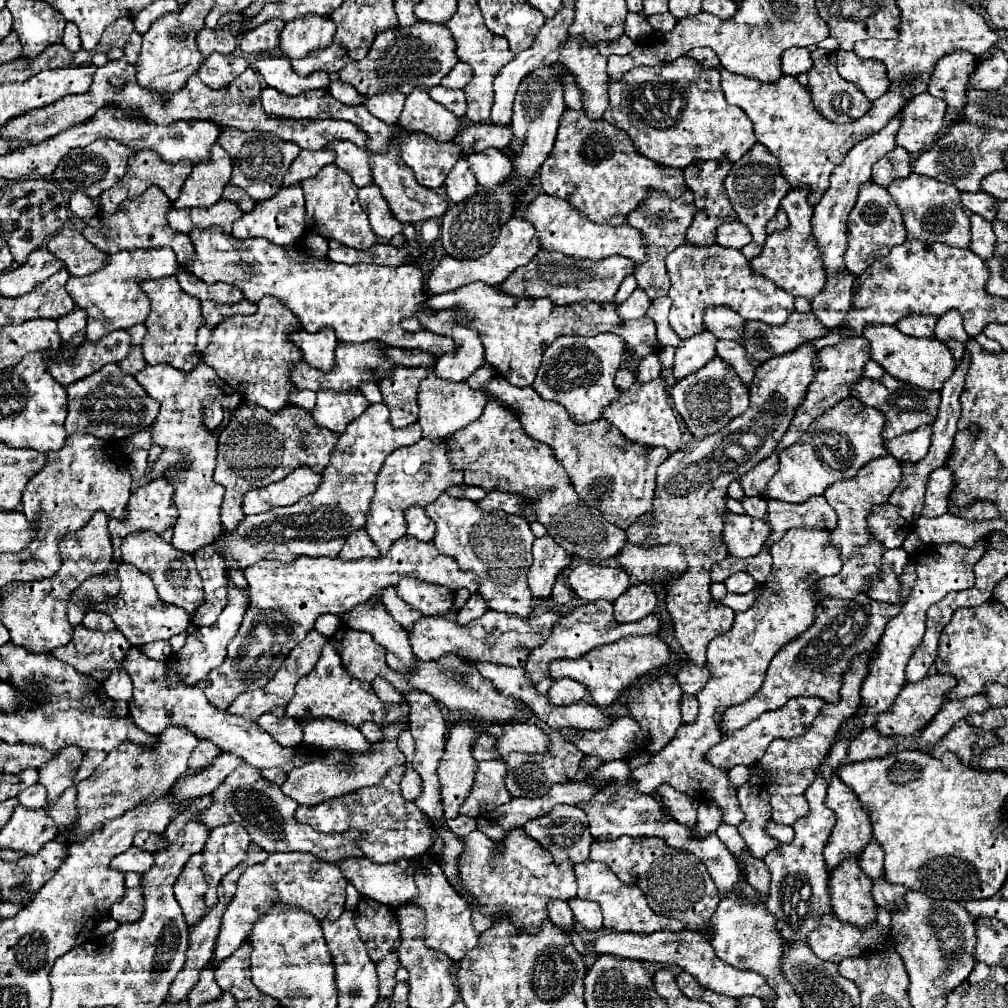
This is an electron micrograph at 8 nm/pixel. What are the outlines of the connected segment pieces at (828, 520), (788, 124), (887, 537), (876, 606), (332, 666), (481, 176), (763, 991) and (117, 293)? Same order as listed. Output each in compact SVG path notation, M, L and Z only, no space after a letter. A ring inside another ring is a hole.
M809 497L809 501L791 505L777 499L767 499L765 523L771 527L771 535L765 547L773 547L791 527L819 527L833 530L837 526L837 514L825 497Z
M721 69L721 85L725 99L731 105L739 105L753 121L757 141L763 143L779 159L785 181L793 189L799 185L807 185L807 197L811 205L817 205L817 201L821 201L825 189L829 187L829 175L845 159L849 149L865 137L883 129L887 121L897 115L899 109L905 105L901 87L895 83L883 97L873 101L871 109L861 119L847 125L835 125L813 109L809 89L803 87L795 77L783 75L775 83L763 83Z
M891 503L877 505L877 509L873 509L869 513L869 517L867 517L867 525L869 525L869 533L875 535L875 539L885 549L901 547L905 537L913 529L913 523L903 519L899 515L899 509L895 505L891 505Z
M917 553L909 557L909 563L905 565L905 571L899 577L901 601L897 605L875 601L867 595L857 595L853 599L829 597L821 601L821 605L817 605L817 619L807 629L807 633L801 633L797 641L791 641L789 645L785 645L785 649L781 649L773 657L761 689L749 701L741 705L733 705L723 713L723 721L725 721L723 735L729 735L735 729L745 727L747 723L757 719L765 711L783 707L793 697L821 697L827 703L841 701L839 691L841 691L841 681L845 671L849 669L853 657L857 657L859 653L873 651L879 645L879 639L885 633L887 621L901 611L901 607L907 601L907 595L911 593L915 585L915 565L917 565Z
M327 643L322 649L321 657L315 668L297 682L295 695L289 701L289 705L285 709L285 715L293 717L297 721L305 721L305 719L313 719L313 717L317 717L317 719L329 717L329 719L335 719L335 721L349 723L353 727L361 727L367 721L387 725L387 723L399 721L401 717L407 717L409 715L409 703L403 701L401 705L385 705L373 693L373 687L369 683L351 677L343 669L339 654L333 649L331 643Z
M487 149L475 155L467 157L477 181L481 187L491 189L501 183L505 183L509 177L513 177L513 165L507 153L499 149Z
M601 931L599 937L591 939L591 947L597 953L613 953L619 957L627 957L627 959L641 959L641 961L649 961L649 963L659 963L659 965L679 965L681 969L685 969L687 973L691 973L703 987L729 995L729 997L745 997L745 995L755 995L761 997L763 1001L775 1001L777 995L773 995L773 989L769 989L769 985L765 985L763 977L757 977L757 973L753 971L743 971L743 969L733 969L733 965L725 965L715 953L713 953L713 945L709 941L705 941L703 935L699 935L697 931L657 931L657 933L617 933L617 931Z
M137 249L109 255L109 263L93 275L69 277L67 293L79 309L87 311L87 339L99 341L111 331L129 329L137 323L143 323L149 315L149 297L141 293L141 281L175 275L177 269L179 263L171 249Z

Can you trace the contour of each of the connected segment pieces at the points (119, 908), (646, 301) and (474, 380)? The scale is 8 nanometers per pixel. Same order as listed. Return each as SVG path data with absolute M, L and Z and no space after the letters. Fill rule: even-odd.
M128 872L125 873L125 897L121 901L115 901L109 909L109 915L117 923L131 923L137 921L143 913L143 893L141 893L141 876Z
M637 287L637 289L631 293L631 297L629 297L625 303L621 303L621 305L617 307L617 313L619 313L621 319L645 317L649 305L651 305L651 299L645 297L645 291Z
M485 363L485 365L481 365L481 367L467 379L467 383L469 383L469 387L473 387L473 389L481 389L483 393L487 393L487 391L485 391L485 385L487 385L493 377L495 377L493 367L491 367L489 363Z

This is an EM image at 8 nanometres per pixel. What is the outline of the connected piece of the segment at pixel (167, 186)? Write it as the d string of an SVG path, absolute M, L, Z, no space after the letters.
M143 149L143 151L137 151L129 157L129 163L127 163L127 173L123 175L123 179L119 179L119 183L115 183L111 189L107 189L105 193L101 193L101 197L97 199L99 201L99 209L103 215L113 215L113 211L117 211L119 203L125 201L125 199L131 199L135 195L141 195L145 193L147 187L151 185L157 185L167 197L169 201L177 201L179 197L179 191L185 183L185 179L189 177L191 173L191 163L189 161L181 161L181 163L165 163L157 153L149 151L149 149Z

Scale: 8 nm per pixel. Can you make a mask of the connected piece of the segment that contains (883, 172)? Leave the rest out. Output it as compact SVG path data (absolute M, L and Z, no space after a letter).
M895 147L877 165L873 165L873 183L887 187L891 181L907 177L911 173L911 155L907 149Z

